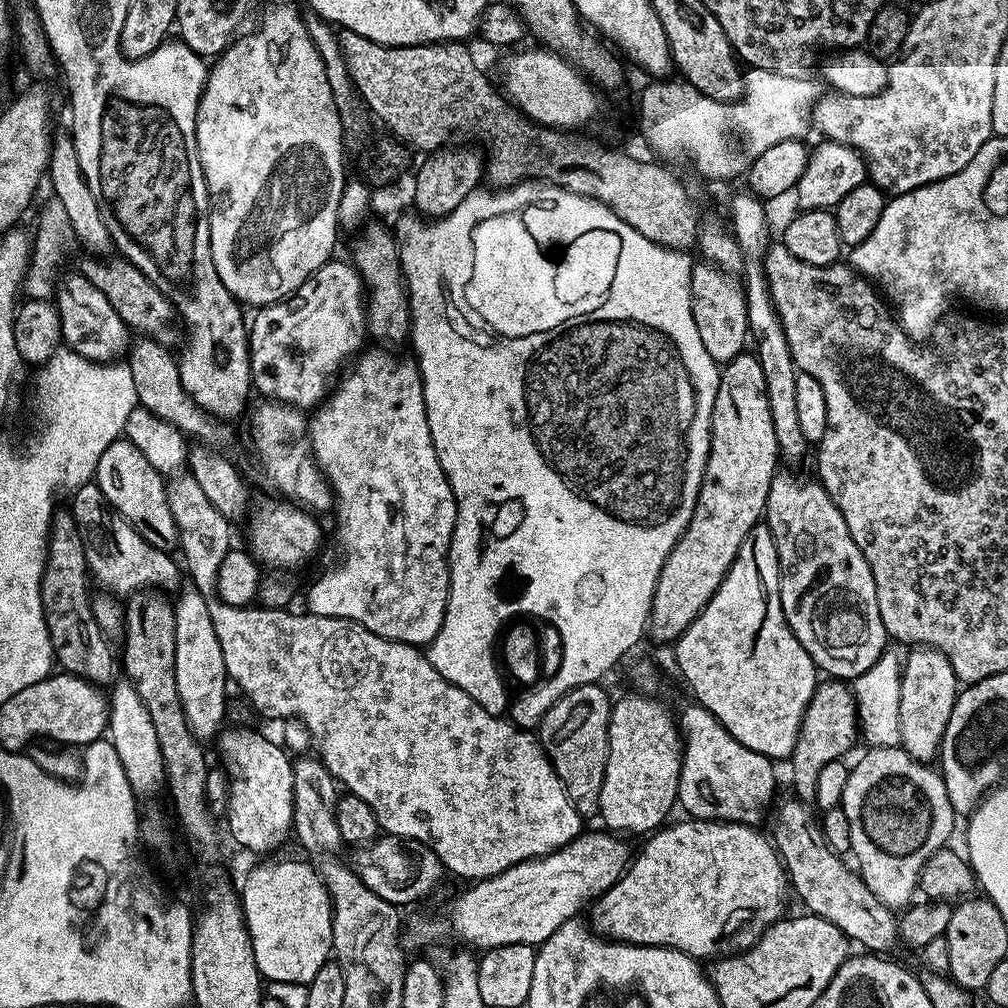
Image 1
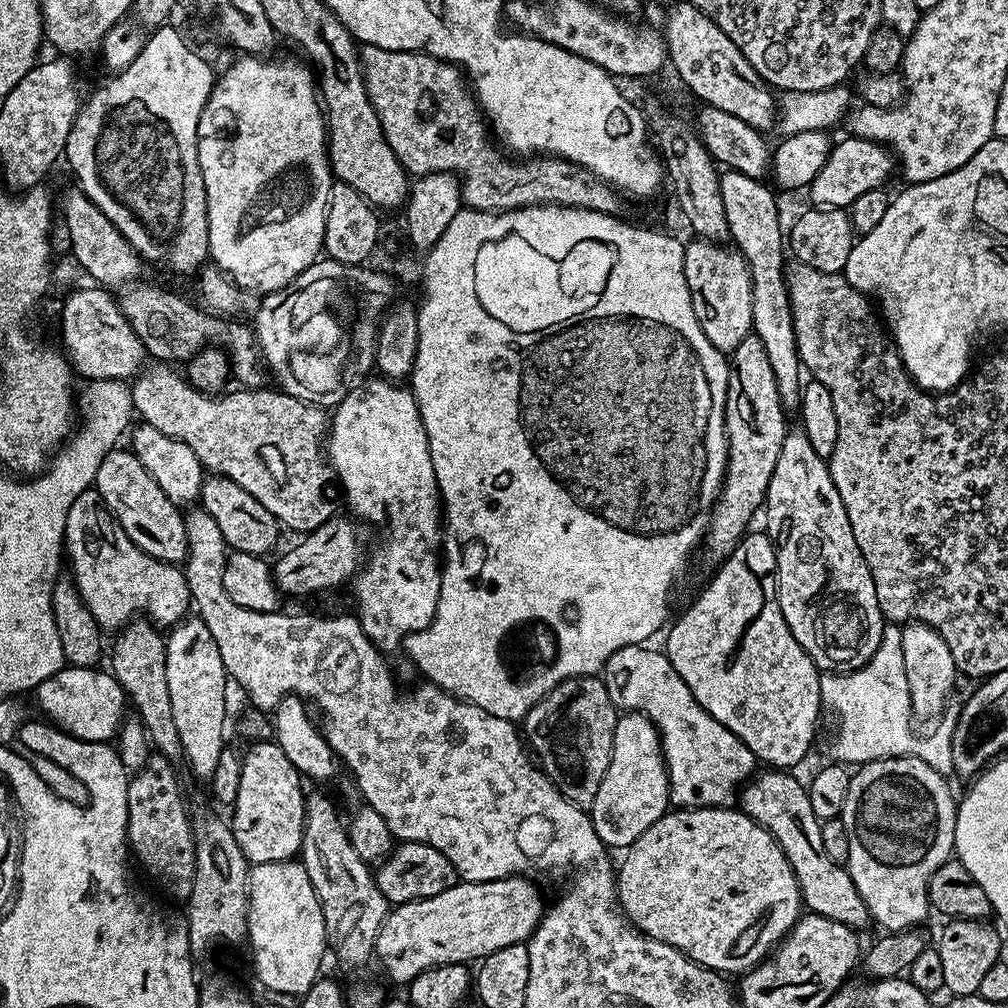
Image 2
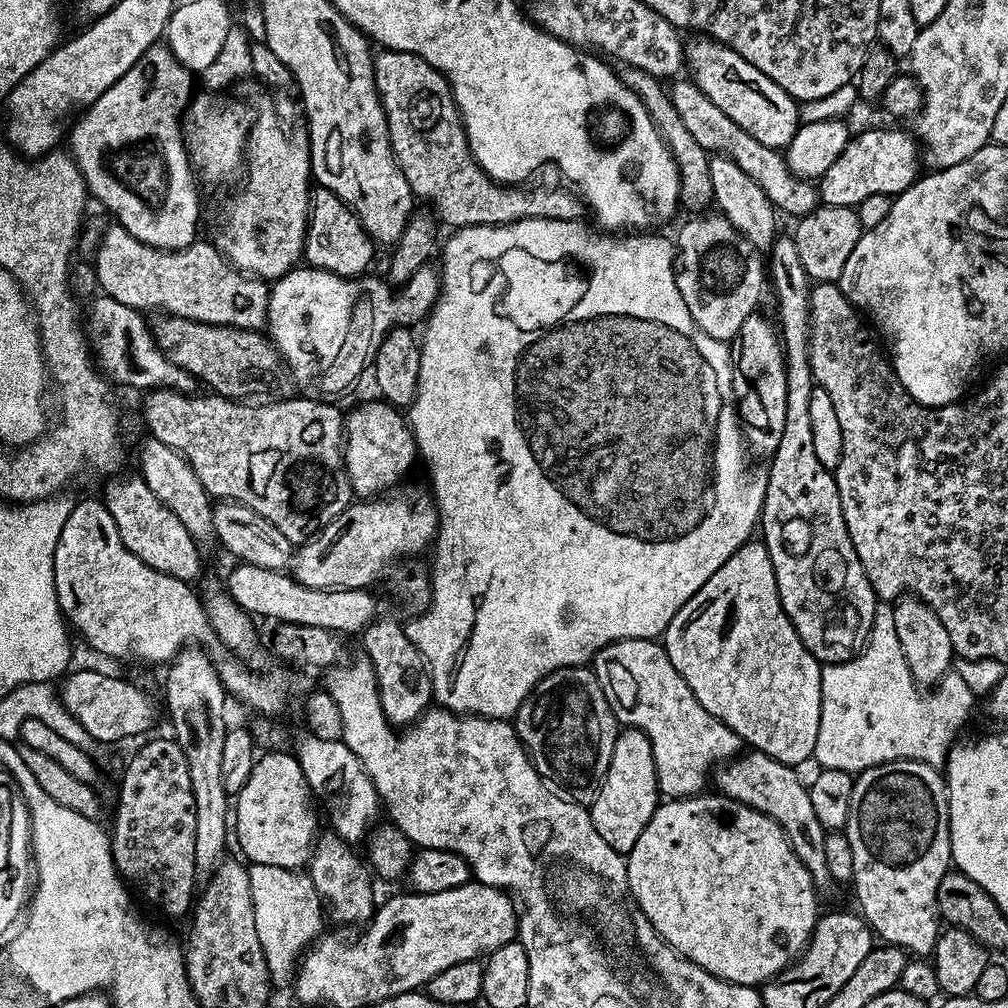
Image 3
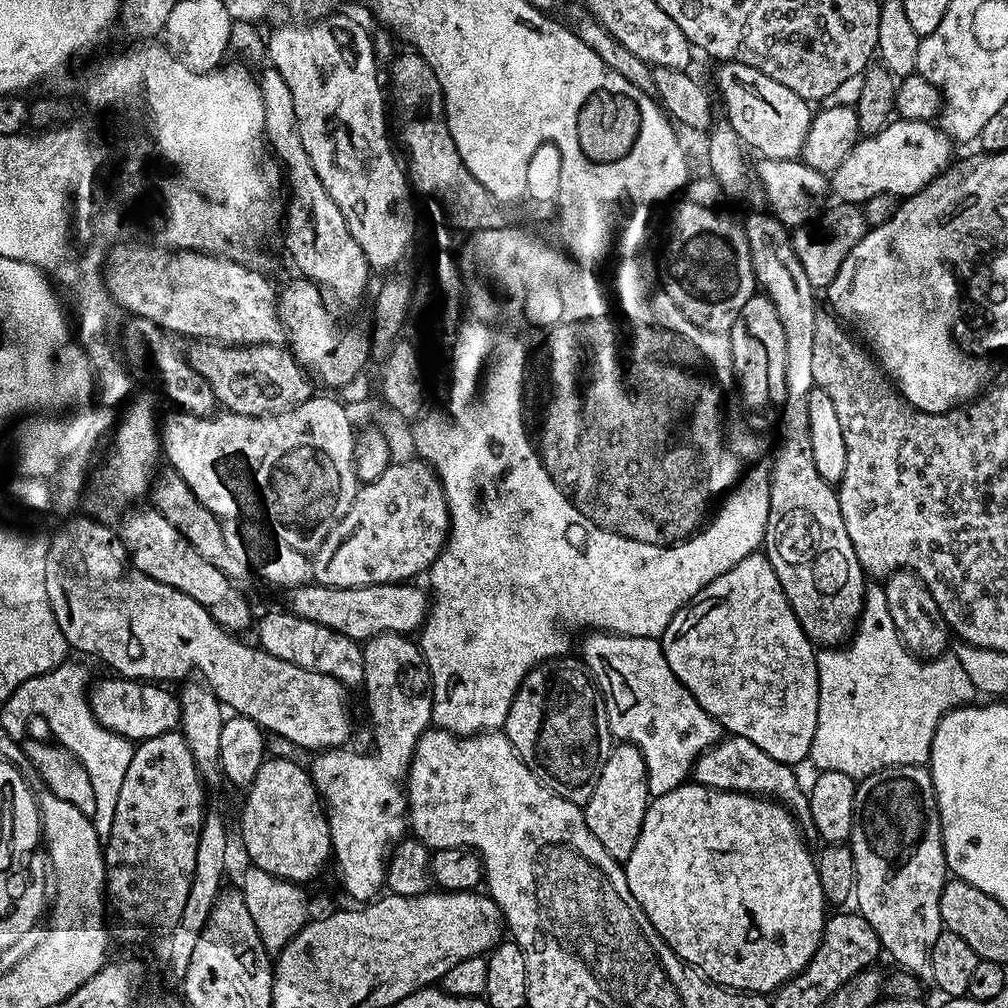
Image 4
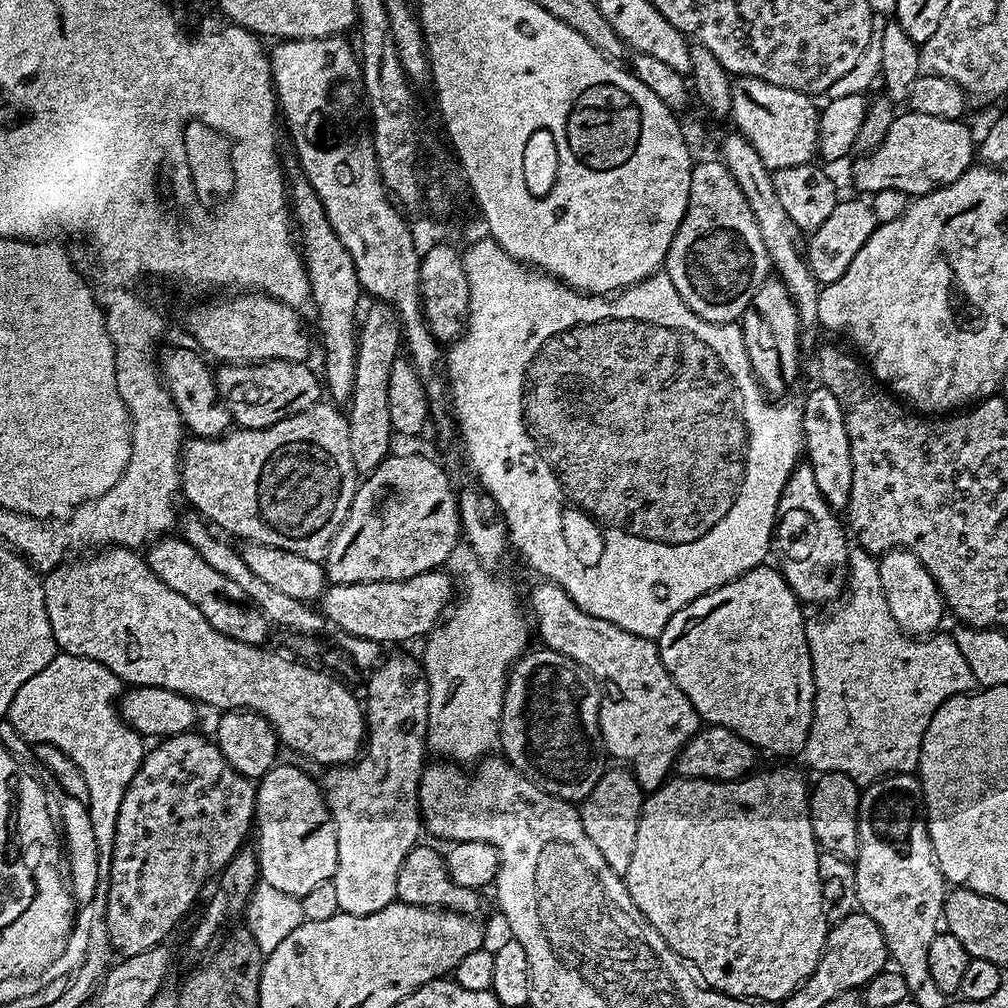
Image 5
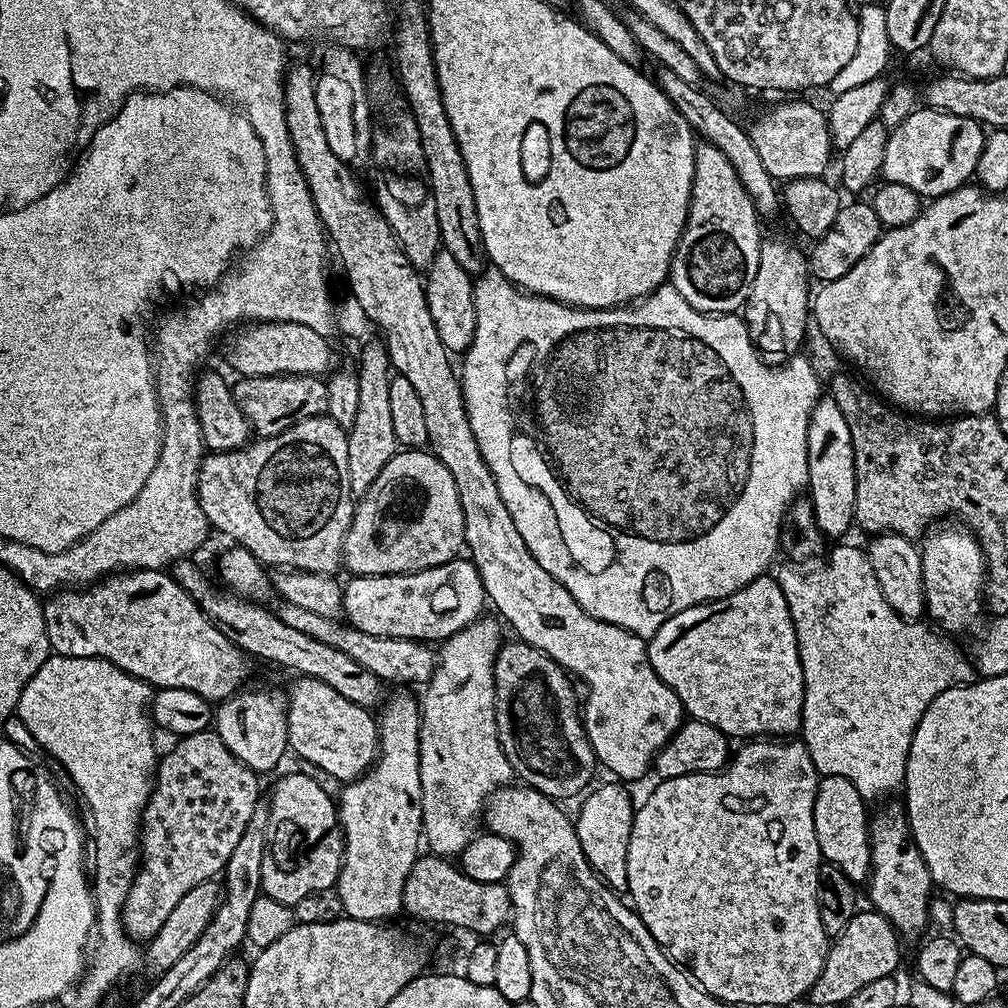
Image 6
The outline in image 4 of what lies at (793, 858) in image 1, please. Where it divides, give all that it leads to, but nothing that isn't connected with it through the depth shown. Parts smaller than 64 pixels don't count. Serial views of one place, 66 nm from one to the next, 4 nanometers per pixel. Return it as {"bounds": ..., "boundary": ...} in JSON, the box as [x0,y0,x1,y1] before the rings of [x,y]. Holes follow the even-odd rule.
{"bounds":[691,735,816,838],"boundary":[[[725,735],[716,744],[711,744],[696,760],[692,767],[691,779],[707,788],[721,788],[723,792],[747,792],[771,798],[784,805],[798,821],[803,835],[808,838],[816,836],[816,828],[810,818],[807,791],[800,789],[800,780],[796,777],[797,769],[790,764],[770,758],[766,750],[758,750],[750,738]]]}

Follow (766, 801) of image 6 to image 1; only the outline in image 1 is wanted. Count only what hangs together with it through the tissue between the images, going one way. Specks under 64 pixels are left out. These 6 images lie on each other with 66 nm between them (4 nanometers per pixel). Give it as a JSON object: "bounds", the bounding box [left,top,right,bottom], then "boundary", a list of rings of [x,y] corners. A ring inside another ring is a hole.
{"bounds":[591,819,790,958],"boundary":[[[683,819],[653,831],[645,839],[649,840],[644,844],[644,853],[637,860],[635,857],[624,869],[624,875],[595,901],[591,927],[609,940],[676,948],[693,958],[719,958],[745,952],[760,941],[760,935],[771,924],[785,915],[784,899],[790,896],[790,885],[780,853],[775,843],[751,824]]]}

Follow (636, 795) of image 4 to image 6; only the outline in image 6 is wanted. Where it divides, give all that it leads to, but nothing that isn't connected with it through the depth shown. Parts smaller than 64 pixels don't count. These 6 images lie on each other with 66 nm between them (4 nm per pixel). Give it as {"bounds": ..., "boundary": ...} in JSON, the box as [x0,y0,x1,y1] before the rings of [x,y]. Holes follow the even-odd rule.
{"bounds":[574,783,634,894],"boundary":[[[611,783],[604,784],[601,788],[593,787],[579,801],[580,813],[575,813],[574,823],[578,842],[582,842],[582,854],[586,854],[592,869],[613,892],[624,894],[628,891],[628,851],[634,803],[632,804],[632,796],[624,789],[627,787],[623,783]]]}

